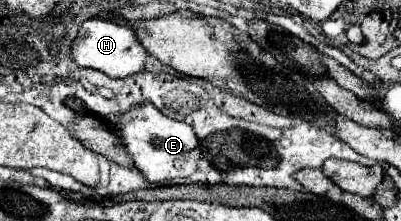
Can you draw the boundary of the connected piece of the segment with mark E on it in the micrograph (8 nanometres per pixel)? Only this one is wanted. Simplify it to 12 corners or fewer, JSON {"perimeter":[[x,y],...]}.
{"perimeter":[[151,103],[125,113],[117,135],[151,183],[191,177],[201,141]]}

